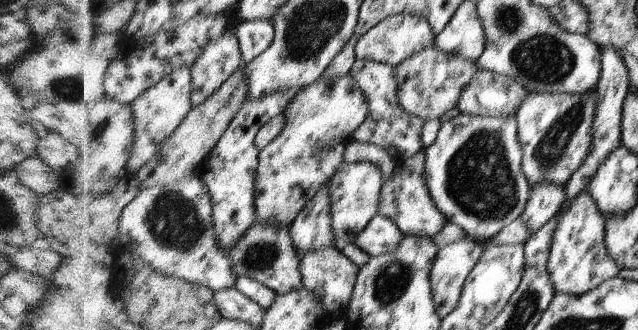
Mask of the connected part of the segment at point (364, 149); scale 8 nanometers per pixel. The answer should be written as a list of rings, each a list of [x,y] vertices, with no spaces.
[[[351,140],[345,146],[343,152],[344,162],[354,164],[359,162],[371,162],[376,164],[382,172],[382,178],[386,182],[397,166],[397,160],[387,154],[380,146],[374,144],[363,144]]]

